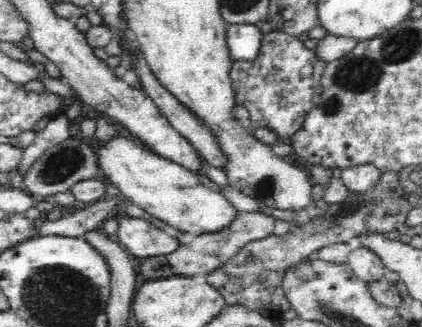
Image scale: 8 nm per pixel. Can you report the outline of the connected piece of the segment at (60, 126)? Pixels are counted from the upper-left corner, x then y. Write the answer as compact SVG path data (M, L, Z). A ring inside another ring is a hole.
M63 112L50 119L50 122L43 130L35 132L35 139L30 146L22 149L22 156L17 164L17 170L22 177L27 174L26 170L30 170L33 162L36 162L38 157L42 156L50 146L60 144L60 142L71 136L68 131L70 126L69 115Z

